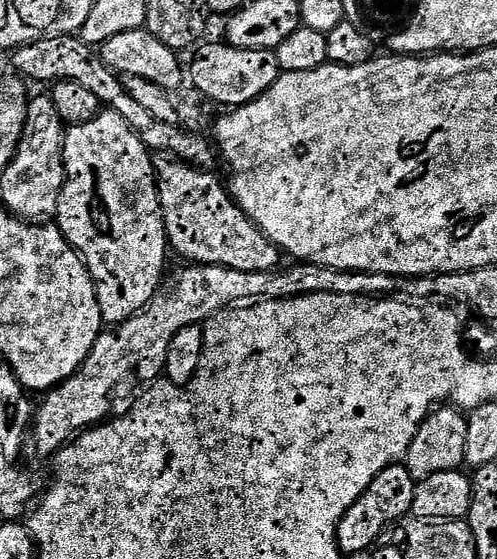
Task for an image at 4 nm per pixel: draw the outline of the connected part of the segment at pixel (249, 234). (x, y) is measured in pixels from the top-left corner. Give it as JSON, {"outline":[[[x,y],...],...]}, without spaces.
{"outline":[[[162,160],[156,166],[158,176],[158,195],[162,205],[162,219],[166,225],[166,240],[171,251],[174,250],[185,261],[200,266],[223,266],[236,268],[240,272],[268,272],[279,269],[283,251],[271,242],[269,236],[241,210],[234,201],[229,189],[217,178],[210,174],[209,169],[191,166],[181,160]]]}

